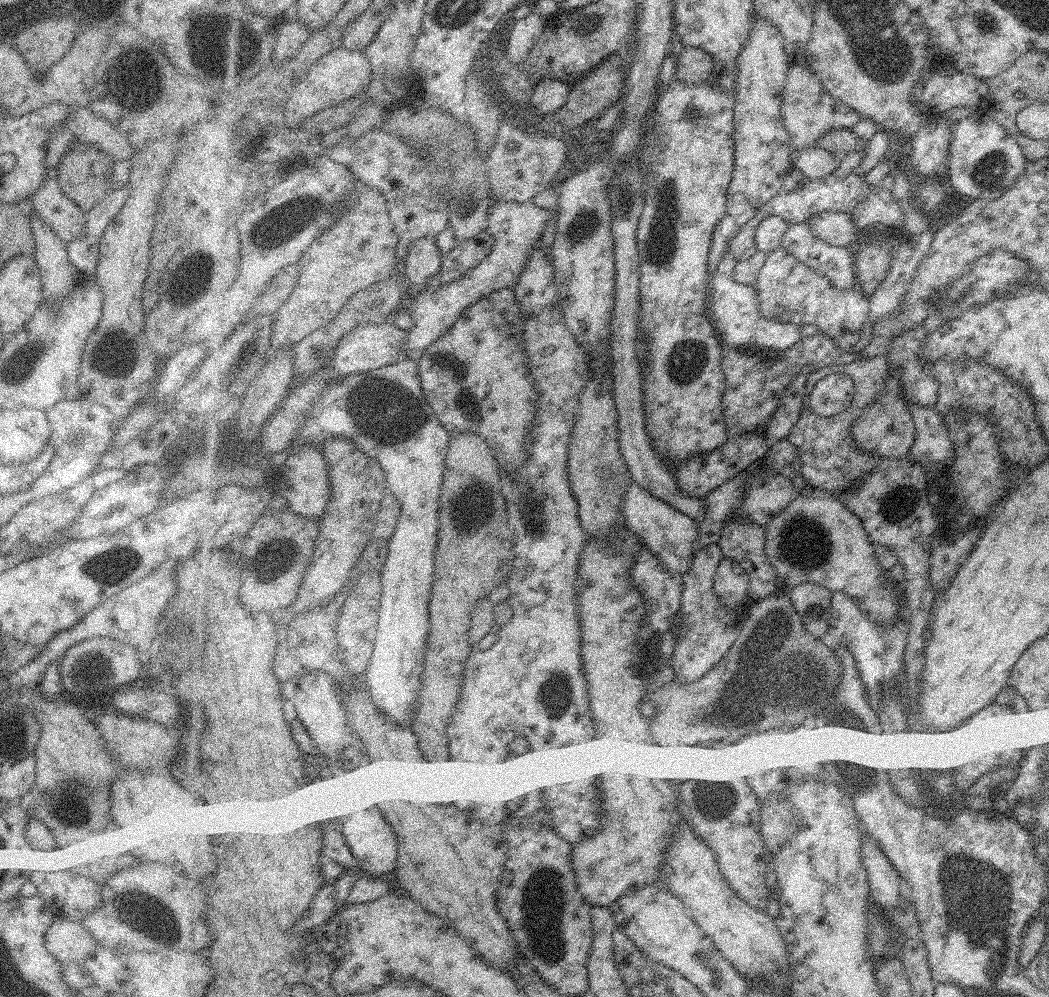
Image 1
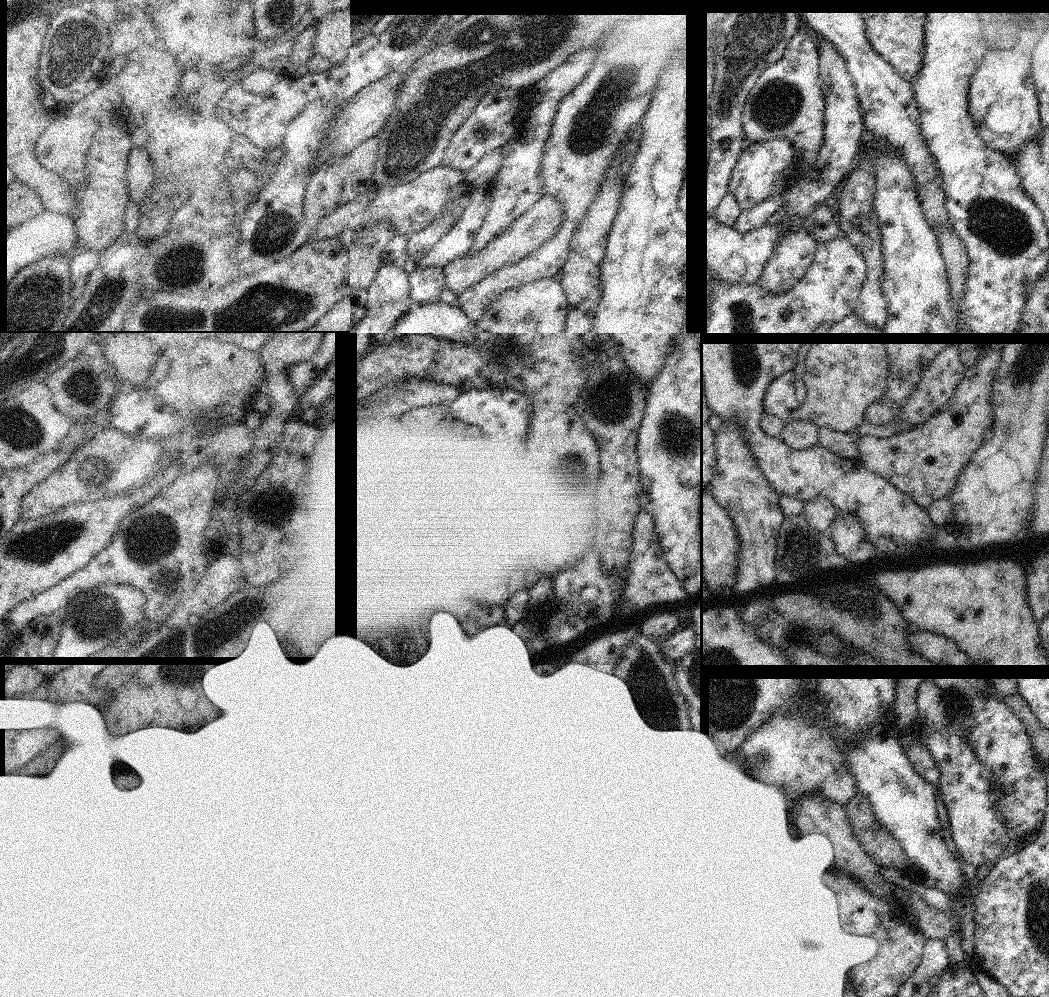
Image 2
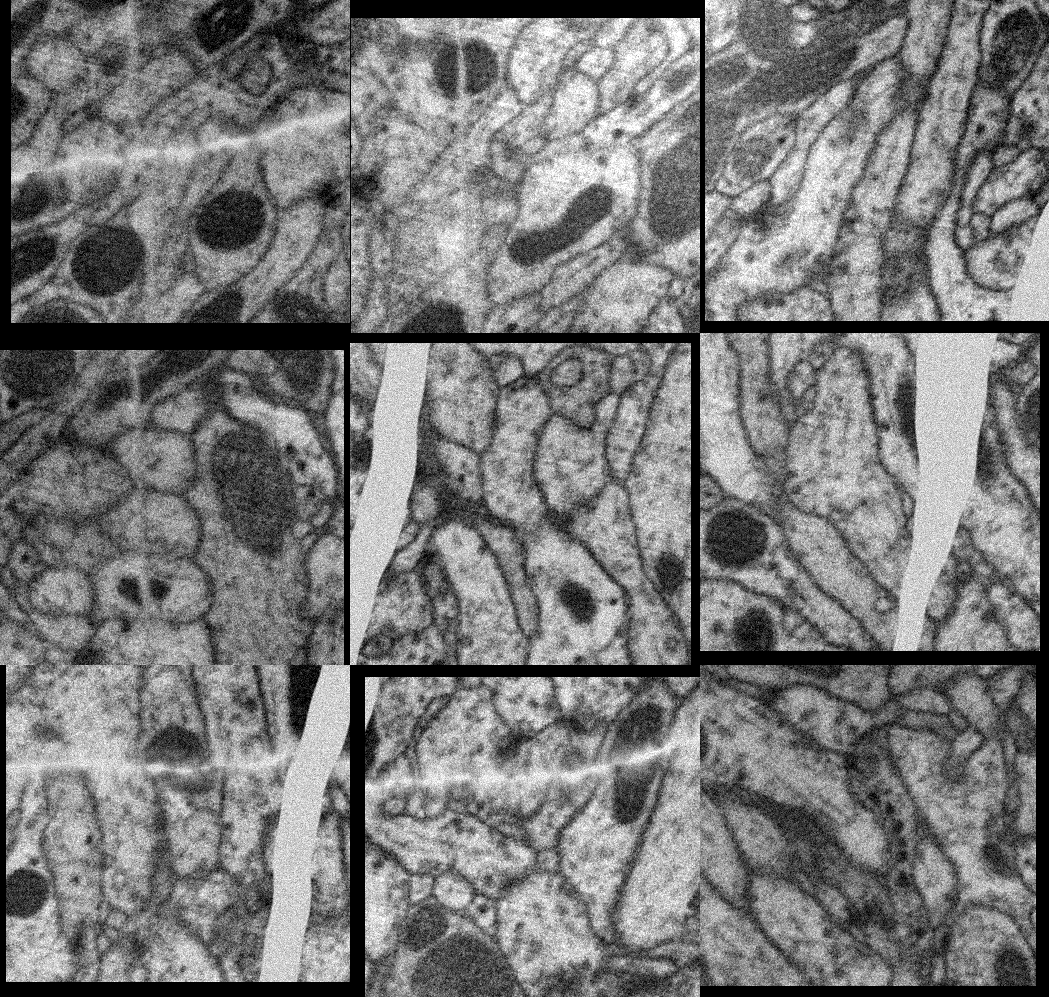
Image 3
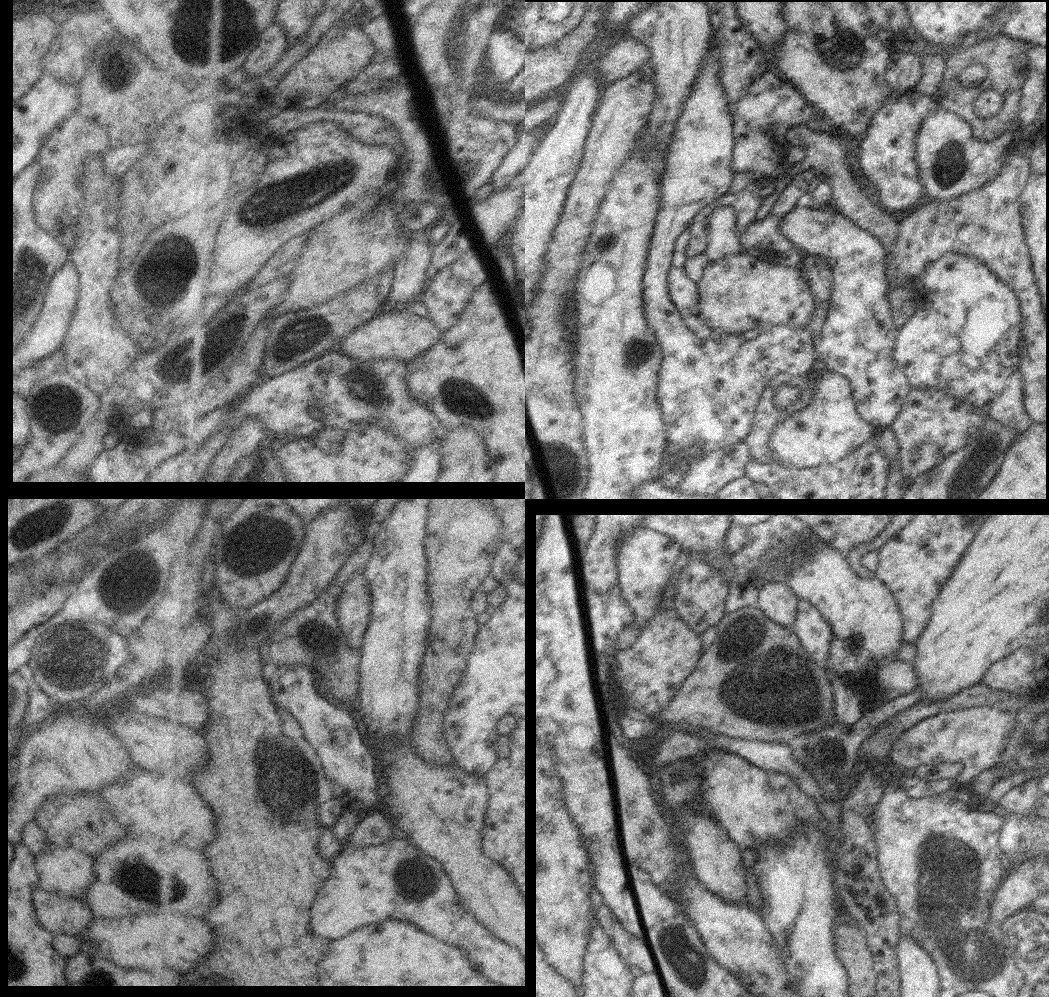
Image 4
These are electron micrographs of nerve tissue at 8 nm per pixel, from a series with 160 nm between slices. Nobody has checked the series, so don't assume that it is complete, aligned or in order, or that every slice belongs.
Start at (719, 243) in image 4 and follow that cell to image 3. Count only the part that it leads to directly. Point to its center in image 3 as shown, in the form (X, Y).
(1013, 215)

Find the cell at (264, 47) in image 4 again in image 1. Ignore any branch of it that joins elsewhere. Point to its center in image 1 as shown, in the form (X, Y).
(292, 38)

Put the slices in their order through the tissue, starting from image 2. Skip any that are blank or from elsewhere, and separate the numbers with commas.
2, 3, 4, 1

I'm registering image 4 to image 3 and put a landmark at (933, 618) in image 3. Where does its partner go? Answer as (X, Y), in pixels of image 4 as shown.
(584, 994)

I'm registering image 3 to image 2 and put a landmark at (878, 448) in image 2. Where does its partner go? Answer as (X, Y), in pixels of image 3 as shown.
(508, 814)

